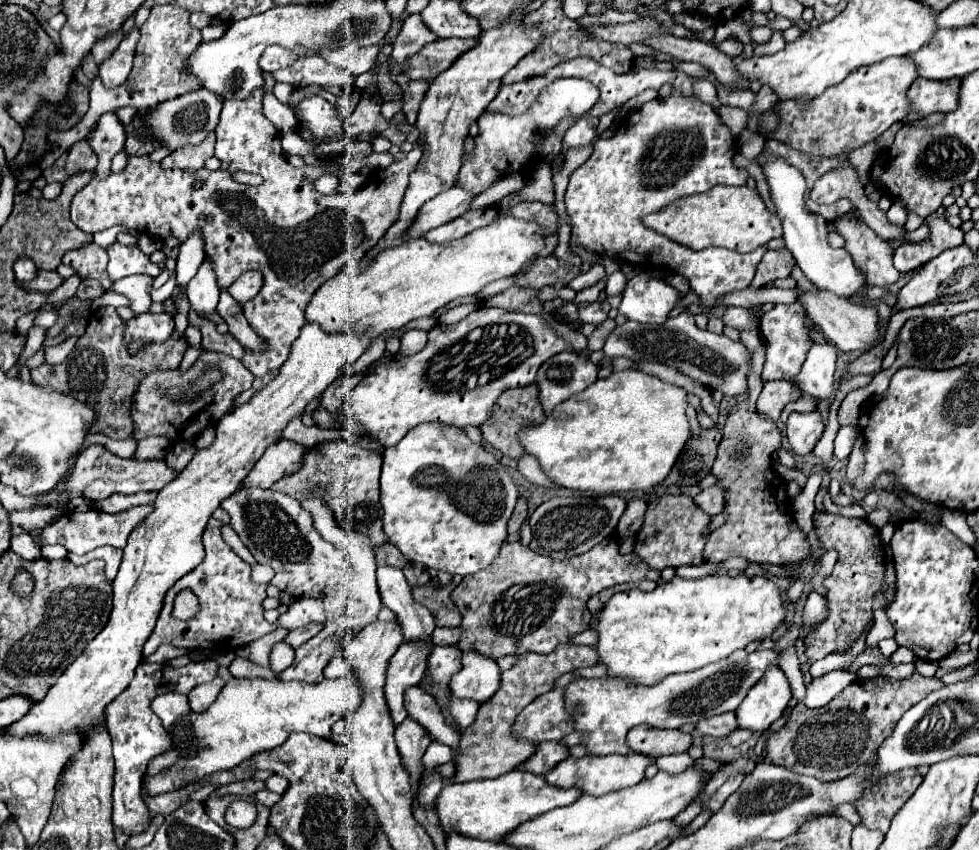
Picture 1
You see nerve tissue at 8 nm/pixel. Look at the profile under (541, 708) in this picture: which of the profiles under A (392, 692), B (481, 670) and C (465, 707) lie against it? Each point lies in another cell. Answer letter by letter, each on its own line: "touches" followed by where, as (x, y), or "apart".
A: apart
B: apart
C: apart

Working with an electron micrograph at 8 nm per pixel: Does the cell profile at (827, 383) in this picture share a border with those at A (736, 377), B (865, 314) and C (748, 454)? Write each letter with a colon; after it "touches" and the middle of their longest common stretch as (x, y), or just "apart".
A: apart
B: touches (833, 345)
C: apart

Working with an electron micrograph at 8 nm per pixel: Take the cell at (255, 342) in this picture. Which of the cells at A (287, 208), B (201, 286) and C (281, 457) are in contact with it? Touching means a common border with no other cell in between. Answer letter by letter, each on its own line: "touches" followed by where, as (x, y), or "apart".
A: touches (253, 331)
B: touches (218, 300)
C: apart

